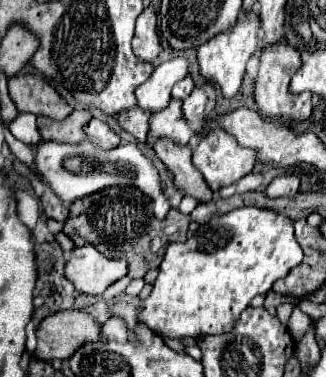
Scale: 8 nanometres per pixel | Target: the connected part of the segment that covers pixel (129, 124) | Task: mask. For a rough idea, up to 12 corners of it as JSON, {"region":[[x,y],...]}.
{"region":[[140,107],[118,113],[120,127],[140,143],[148,137],[150,111]]}

